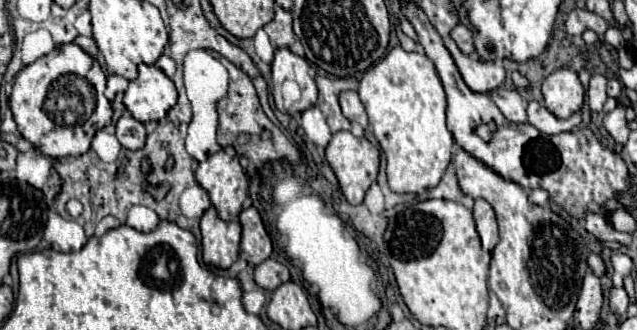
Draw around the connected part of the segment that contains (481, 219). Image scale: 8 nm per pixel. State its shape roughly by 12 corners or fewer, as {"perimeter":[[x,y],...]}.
{"perimeter":[[474,200],[472,214],[482,248],[492,252],[498,224],[486,200]]}

